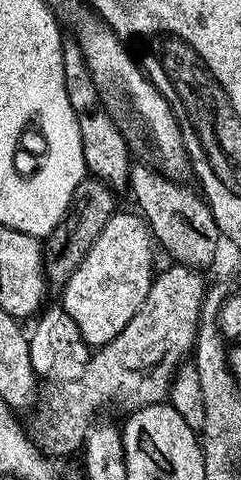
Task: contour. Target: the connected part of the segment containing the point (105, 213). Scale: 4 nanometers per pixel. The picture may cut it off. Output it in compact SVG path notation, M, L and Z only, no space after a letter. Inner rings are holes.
M84 178L71 197L71 201L79 205L70 211L54 224L50 230L51 235L47 241L45 239L44 250L44 273L48 286L59 291L63 290L68 283L72 273L77 269L80 262L84 259L91 246L93 246L96 237L100 235L106 223L115 213L113 197L107 190L107 187L95 179ZM68 215L68 216L67 216Z

